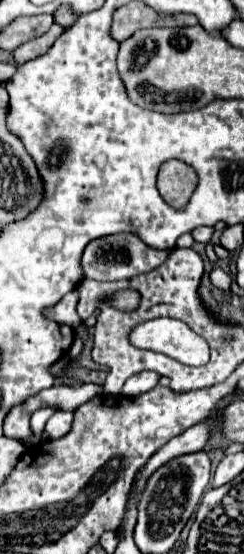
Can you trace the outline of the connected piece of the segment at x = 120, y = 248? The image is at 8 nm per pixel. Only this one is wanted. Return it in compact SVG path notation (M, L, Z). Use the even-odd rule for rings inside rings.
M116 233L116 235L108 235L108 237L100 237L96 241L92 241L82 257L82 267L84 267L84 275L88 279L96 279L96 281L118 281L118 279L128 279L134 277L138 273L146 273L154 267L158 267L160 263L164 263L164 259L168 257L170 251L156 251L152 247L148 247L146 243L142 243L138 237L130 235L130 233Z

